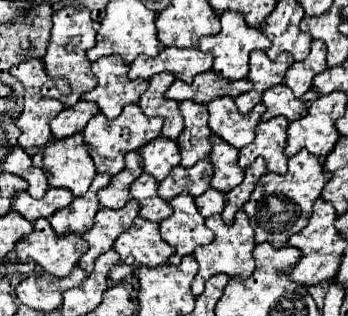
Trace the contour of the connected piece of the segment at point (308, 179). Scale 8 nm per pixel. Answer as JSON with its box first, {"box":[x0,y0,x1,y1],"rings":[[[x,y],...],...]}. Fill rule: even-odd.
{"box":[244,150,330,248],"rings":[[[300,150],[296,156],[288,160],[288,172],[284,176],[270,174],[270,172],[262,176],[260,182],[256,184],[252,198],[244,204],[244,212],[250,218],[250,226],[256,232],[256,242],[258,244],[270,242],[274,244],[274,248],[286,246],[288,238],[300,232],[308,224],[308,218],[312,214],[312,204],[320,198],[320,192],[328,176],[330,174],[322,170],[320,160],[306,150]],[[300,174],[306,174],[306,176],[300,176]]]}

